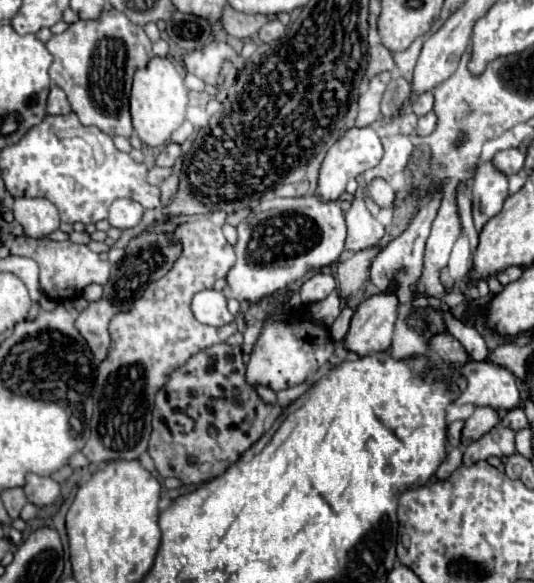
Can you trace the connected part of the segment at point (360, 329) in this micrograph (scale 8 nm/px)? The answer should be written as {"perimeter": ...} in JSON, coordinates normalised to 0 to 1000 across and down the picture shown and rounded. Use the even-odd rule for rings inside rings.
{"perimeter":[[[708,503],[689,509],[663,537],[655,568],[644,581],[648,599],[670,609],[689,609],[693,602],[723,602],[734,585],[734,568],[742,554],[745,513],[738,503]]]}

